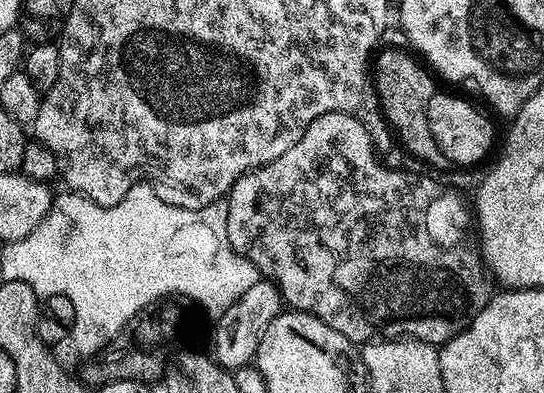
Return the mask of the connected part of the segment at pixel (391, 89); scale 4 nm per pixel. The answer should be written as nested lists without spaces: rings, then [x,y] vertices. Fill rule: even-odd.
[[[388,47],[382,51],[374,59],[374,88],[380,99],[379,110],[384,111],[389,125],[396,130],[401,145],[418,162],[425,163],[436,171],[449,170],[448,157],[442,153],[442,149],[438,149],[438,141],[434,141],[434,133],[430,133],[430,121],[426,117],[430,97],[438,93],[433,72],[415,54],[407,55],[396,47]]]

